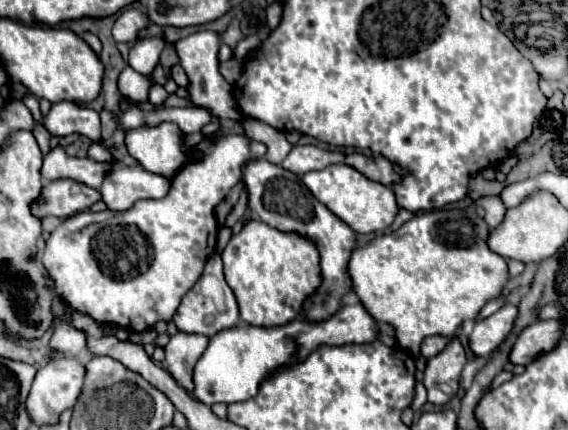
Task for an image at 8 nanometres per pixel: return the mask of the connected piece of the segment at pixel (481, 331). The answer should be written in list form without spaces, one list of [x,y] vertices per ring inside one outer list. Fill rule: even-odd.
[[[506,302],[498,312],[490,318],[480,320],[474,324],[474,330],[468,336],[468,346],[478,358],[488,358],[500,344],[508,338],[514,328],[514,320],[518,316],[518,308]]]

